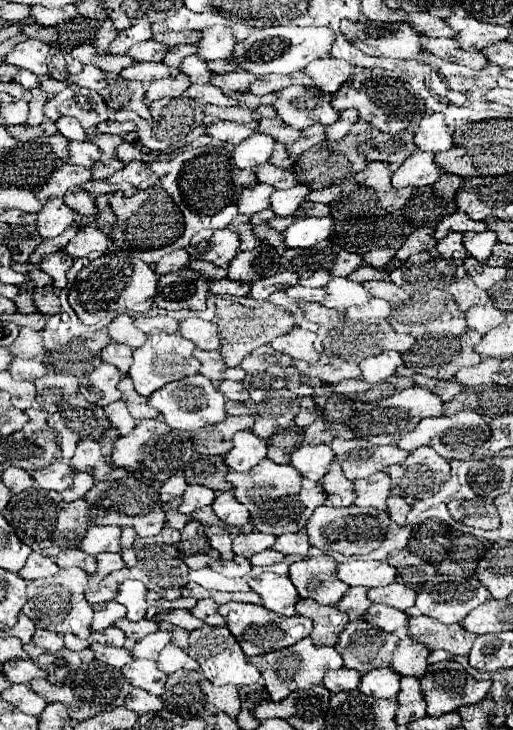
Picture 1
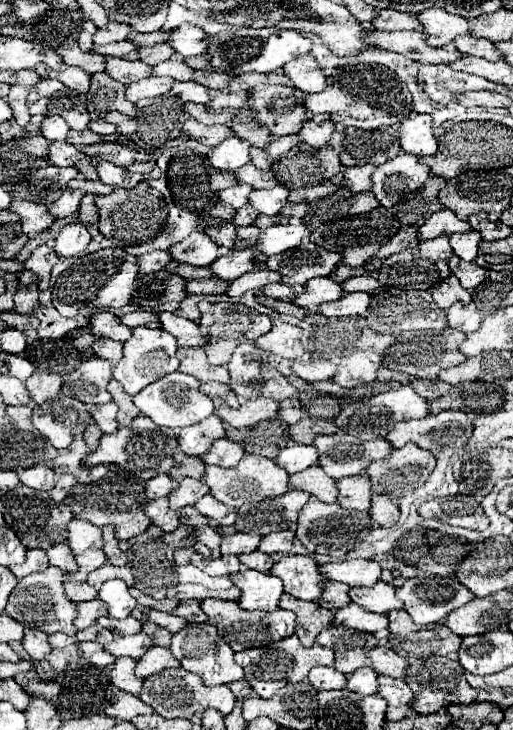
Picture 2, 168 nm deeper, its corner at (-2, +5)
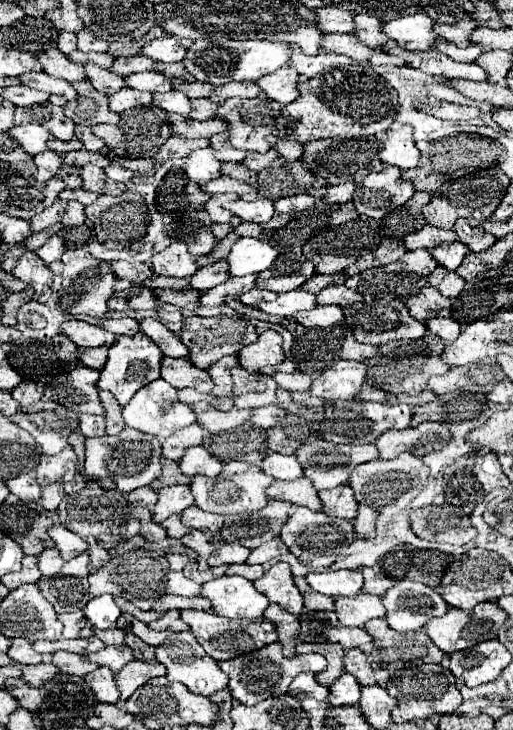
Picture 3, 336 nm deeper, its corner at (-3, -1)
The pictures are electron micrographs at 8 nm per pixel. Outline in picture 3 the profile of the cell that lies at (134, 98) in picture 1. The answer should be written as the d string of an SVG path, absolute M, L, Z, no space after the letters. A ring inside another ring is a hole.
M79 80L73 82L73 88L77 90L77 98L65 106L67 118L71 118L75 124L117 124L119 114L111 114L107 110L107 94L99 94L89 82Z

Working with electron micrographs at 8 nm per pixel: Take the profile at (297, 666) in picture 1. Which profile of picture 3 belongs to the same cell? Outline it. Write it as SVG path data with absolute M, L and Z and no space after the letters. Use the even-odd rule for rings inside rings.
M267 644L263 646L261 650L255 650L255 652L249 652L245 656L237 656L237 658L231 658L231 660L225 660L225 662L219 662L219 668L229 676L229 692L233 696L233 700L241 702L243 706L255 706L263 700L267 700L269 696L279 696L279 694L285 694L289 684L293 682L293 678L301 672L313 672L313 674L319 674L323 672L327 666L325 658L321 654L299 654L299 656L291 656L291 658L283 658L283 652L281 648L275 644Z

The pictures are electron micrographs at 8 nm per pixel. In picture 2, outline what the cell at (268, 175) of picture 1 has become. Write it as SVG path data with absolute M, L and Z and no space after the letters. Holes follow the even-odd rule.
M246 164L238 170L234 170L234 174L240 182L246 182L254 188L272 188L278 184L278 178L274 176L272 170L260 170L254 164Z

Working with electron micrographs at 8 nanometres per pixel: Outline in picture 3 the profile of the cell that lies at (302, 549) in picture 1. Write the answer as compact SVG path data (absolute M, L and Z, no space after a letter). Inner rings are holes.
M273 538L265 544L261 544L259 548L251 550L249 558L247 558L247 564L265 564L265 562L271 562L275 558L279 558L281 554L287 554L287 546L283 546L283 542L279 538Z

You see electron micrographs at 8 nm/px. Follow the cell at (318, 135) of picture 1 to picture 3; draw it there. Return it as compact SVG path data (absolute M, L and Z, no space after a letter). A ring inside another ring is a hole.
M267 150L265 154L255 154L255 152L251 152L251 154L245 156L243 166L245 166L247 170L259 172L261 168L265 168L265 166L267 166L271 160L275 160L275 158L277 158L277 152L275 152L275 150Z

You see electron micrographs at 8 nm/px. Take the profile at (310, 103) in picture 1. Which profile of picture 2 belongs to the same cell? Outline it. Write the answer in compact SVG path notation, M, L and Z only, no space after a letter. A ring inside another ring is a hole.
M262 84L252 90L248 108L256 114L256 122L264 124L270 128L274 136L284 136L284 134L296 134L300 128L310 120L310 114L304 106L304 92L292 86L276 86L276 84Z

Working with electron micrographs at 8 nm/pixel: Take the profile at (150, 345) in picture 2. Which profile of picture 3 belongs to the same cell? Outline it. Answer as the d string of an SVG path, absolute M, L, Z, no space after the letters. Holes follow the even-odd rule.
M137 332L135 336L119 336L113 346L109 348L107 354L107 362L101 370L101 376L97 380L97 386L101 390L111 392L117 402L121 406L125 406L131 396L135 394L135 390L139 390L139 386L145 386L147 382L153 382L155 378L159 378L159 362L163 356L159 356L159 348L141 332Z

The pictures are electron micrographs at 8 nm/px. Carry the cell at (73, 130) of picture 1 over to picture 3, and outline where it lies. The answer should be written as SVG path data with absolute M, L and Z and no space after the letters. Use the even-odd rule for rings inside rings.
M21 124L21 126L13 126L7 136L21 146L27 154L39 154L43 152L47 146L47 138L49 138L49 130L39 126L39 124Z

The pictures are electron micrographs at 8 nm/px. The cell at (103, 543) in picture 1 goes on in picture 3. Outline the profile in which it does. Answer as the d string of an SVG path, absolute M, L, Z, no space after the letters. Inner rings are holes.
M53 524L53 526L47 530L47 534L51 536L51 540L55 542L55 548L61 552L61 556L63 556L65 560L71 560L71 558L87 552L87 542L85 542L81 536L65 530L65 528L59 526L59 524Z

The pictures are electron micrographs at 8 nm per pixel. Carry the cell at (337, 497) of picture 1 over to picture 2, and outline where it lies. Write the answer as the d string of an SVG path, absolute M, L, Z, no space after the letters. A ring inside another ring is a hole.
M314 464L306 472L298 472L298 474L290 476L290 488L306 490L312 496L320 498L322 502L336 502L336 498L338 498L336 480L332 480L320 464Z

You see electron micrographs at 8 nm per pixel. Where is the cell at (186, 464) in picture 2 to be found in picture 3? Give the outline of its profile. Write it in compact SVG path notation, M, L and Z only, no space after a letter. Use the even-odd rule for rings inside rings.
M161 458L161 474L159 474L159 480L165 486L167 484L189 484L191 482L191 476L179 474L179 470L175 470L175 462L171 462L167 458Z

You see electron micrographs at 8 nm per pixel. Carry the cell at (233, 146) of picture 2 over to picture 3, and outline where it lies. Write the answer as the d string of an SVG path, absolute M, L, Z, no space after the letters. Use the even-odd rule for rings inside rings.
M211 148L195 150L187 156L183 172L189 180L193 180L197 184L205 184L205 182L221 176L221 162L215 160Z

